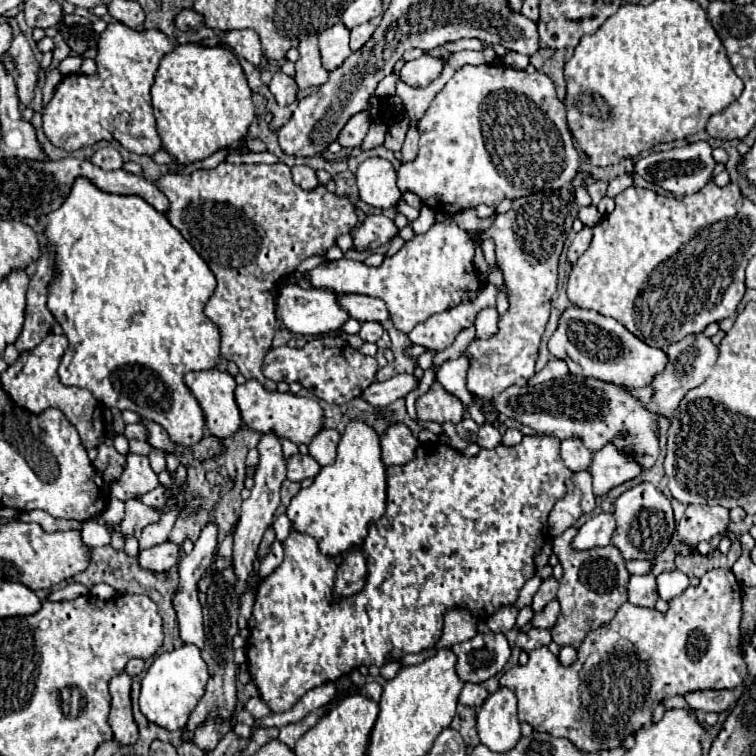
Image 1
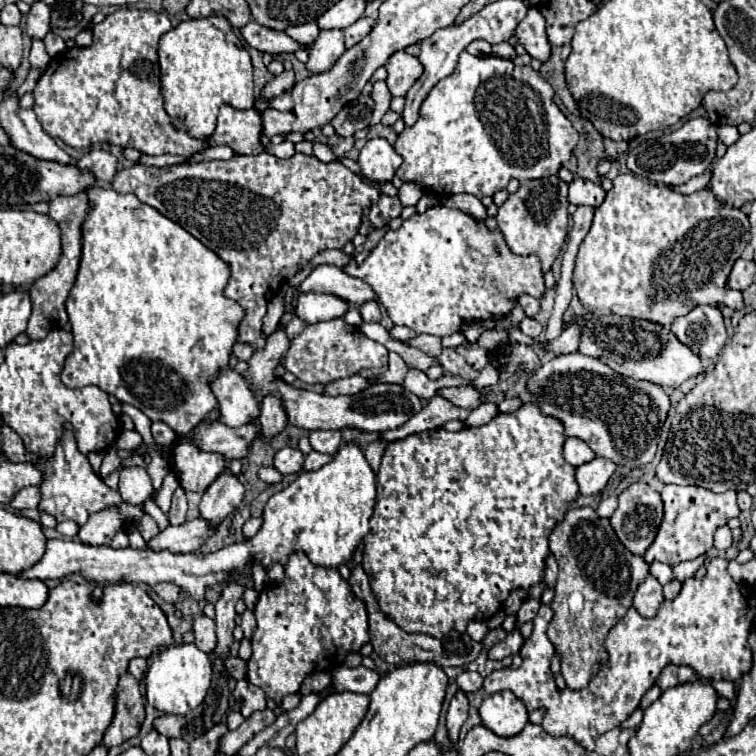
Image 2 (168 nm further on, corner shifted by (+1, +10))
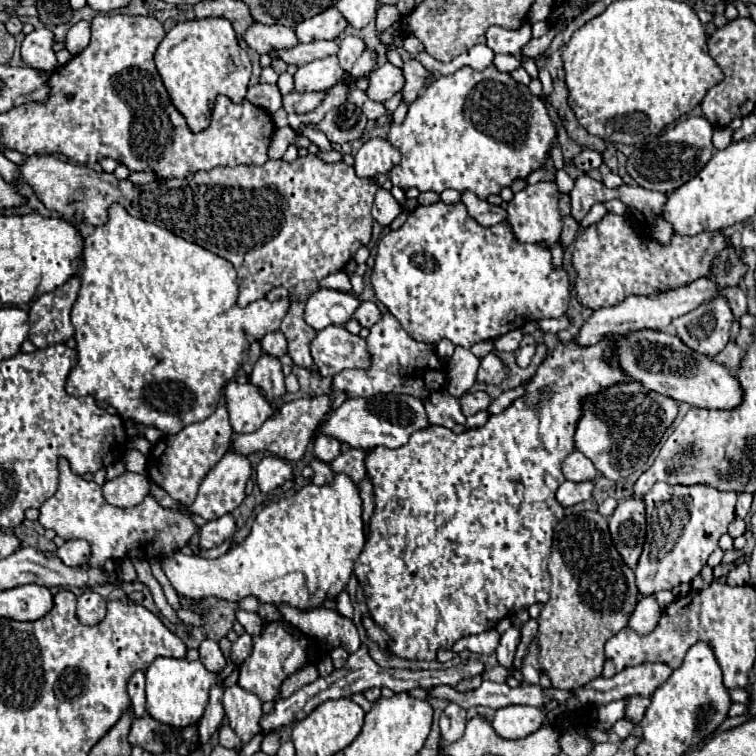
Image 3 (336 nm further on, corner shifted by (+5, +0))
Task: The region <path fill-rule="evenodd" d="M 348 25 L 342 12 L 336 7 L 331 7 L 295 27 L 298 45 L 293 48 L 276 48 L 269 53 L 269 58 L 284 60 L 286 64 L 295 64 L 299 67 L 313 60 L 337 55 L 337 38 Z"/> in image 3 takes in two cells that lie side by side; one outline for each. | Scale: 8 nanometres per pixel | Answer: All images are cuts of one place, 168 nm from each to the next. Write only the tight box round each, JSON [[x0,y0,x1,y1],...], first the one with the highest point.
[[295,7,348,43],[269,40,339,66]]

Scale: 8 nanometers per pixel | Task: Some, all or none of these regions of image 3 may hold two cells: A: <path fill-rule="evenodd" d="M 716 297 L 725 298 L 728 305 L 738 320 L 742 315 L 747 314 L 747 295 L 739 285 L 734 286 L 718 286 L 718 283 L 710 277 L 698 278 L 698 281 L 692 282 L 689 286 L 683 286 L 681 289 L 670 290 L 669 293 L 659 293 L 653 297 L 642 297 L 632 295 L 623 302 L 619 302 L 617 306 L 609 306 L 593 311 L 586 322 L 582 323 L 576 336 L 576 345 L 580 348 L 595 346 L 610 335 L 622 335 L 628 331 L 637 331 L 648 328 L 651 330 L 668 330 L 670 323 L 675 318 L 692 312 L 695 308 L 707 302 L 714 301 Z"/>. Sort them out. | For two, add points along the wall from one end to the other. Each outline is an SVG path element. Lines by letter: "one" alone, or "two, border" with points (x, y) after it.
A: one

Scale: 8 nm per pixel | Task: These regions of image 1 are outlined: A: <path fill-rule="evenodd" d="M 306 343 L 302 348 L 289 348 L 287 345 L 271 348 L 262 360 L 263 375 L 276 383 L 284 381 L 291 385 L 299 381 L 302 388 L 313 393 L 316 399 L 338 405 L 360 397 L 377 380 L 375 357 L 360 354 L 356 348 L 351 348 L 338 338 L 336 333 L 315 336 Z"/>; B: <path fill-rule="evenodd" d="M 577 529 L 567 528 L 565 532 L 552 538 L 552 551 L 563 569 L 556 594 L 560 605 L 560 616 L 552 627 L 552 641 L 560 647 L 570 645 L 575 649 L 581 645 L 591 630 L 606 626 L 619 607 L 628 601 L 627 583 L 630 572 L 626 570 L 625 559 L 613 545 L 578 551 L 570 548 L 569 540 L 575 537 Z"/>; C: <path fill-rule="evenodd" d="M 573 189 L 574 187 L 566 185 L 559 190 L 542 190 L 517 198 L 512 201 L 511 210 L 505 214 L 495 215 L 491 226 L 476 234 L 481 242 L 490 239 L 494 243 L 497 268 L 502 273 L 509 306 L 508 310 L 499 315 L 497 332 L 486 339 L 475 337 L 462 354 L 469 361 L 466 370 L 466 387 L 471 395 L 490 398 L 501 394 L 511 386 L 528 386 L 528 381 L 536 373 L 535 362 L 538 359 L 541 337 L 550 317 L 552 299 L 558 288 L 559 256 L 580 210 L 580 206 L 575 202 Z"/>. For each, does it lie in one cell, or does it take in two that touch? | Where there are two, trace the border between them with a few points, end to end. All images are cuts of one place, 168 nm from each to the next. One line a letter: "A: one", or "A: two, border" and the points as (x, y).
A: one
B: one
C: one

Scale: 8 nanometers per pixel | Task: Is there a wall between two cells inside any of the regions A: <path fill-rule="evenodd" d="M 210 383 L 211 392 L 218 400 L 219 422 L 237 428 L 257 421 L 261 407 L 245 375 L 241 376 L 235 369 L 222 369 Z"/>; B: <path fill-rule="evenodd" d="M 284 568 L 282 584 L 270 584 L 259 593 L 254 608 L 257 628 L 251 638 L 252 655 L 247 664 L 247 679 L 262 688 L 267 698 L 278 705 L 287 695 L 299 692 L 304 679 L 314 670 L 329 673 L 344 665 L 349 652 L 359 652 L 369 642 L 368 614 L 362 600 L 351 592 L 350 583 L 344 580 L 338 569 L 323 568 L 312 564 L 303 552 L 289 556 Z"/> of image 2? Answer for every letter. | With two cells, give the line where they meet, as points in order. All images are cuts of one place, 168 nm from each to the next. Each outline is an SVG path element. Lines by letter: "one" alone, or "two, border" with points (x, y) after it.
A: one
B: one

